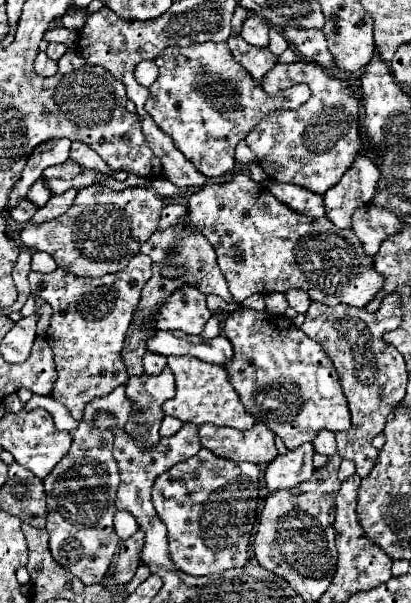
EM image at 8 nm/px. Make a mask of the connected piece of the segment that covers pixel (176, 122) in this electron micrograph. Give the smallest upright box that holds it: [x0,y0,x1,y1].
[145,43,311,177]

